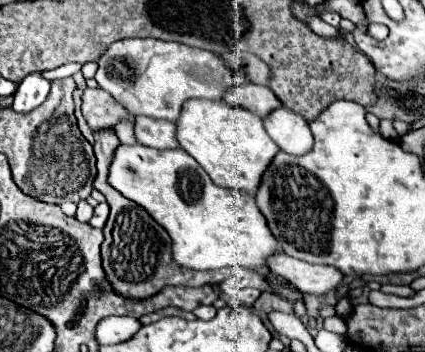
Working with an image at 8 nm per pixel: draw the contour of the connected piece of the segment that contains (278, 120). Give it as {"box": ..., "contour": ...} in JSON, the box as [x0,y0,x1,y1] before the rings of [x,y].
{"box":[263,107,313,155],"contour":[[[279,107],[271,111],[263,119],[265,131],[269,137],[279,145],[281,151],[291,153],[291,155],[303,155],[313,147],[313,135],[309,131],[309,123],[299,117],[297,113]]]}

